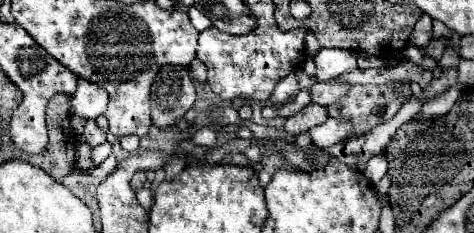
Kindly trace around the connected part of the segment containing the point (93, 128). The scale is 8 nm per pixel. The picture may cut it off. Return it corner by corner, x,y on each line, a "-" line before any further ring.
86,121
86,127
84,127
84,133
82,133
82,139
94,147
94,145
106,141
106,133
96,125
96,121

